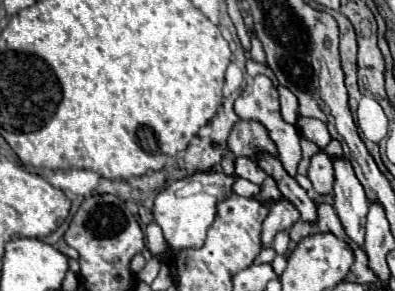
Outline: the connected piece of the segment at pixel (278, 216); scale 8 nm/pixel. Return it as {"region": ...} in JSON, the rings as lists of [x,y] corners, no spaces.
{"region":[[[281,199],[281,201],[275,201],[273,207],[271,207],[271,213],[269,217],[265,219],[265,233],[263,233],[263,247],[269,247],[273,243],[273,233],[285,229],[289,231],[291,225],[295,221],[299,221],[301,213],[299,209],[293,205],[293,201],[289,199]]]}

